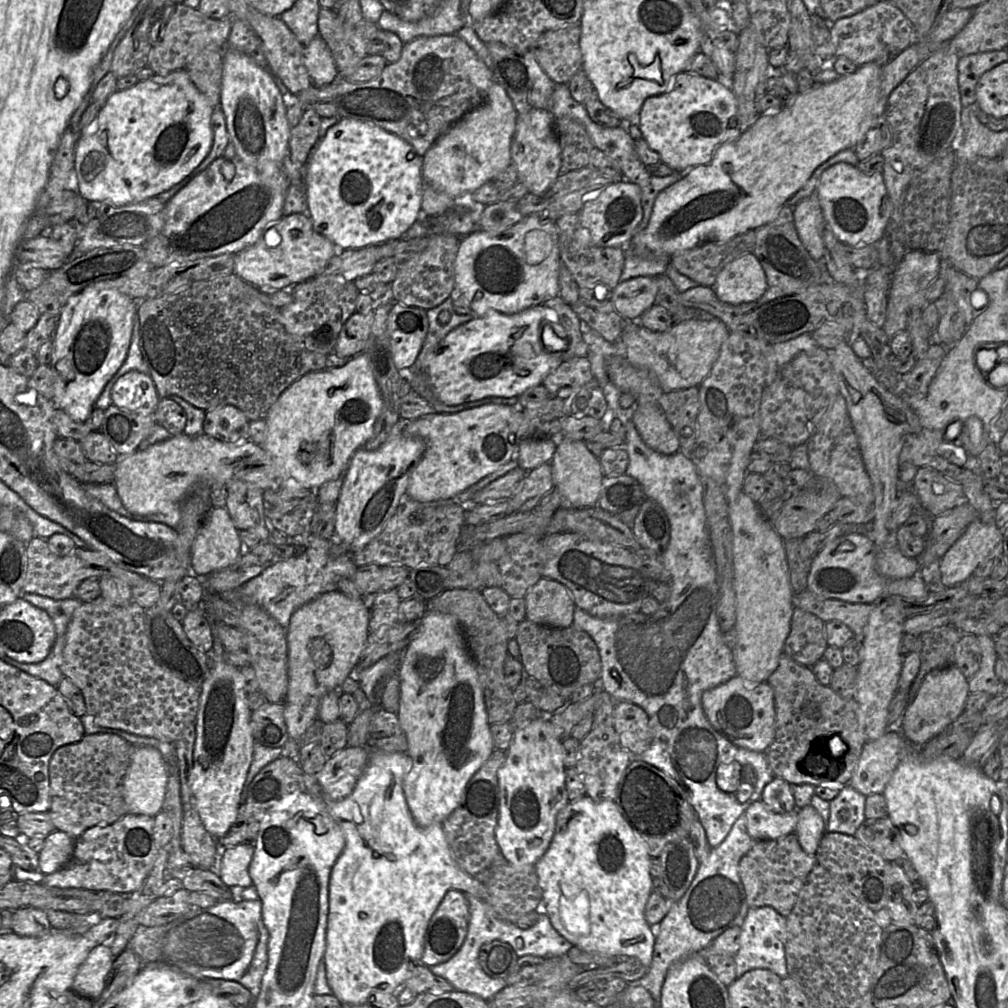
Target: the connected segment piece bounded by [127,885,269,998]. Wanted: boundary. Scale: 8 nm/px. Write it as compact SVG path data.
M254 885L246 888L240 886L230 888L236 901L218 901L207 909L193 908L187 914L161 926L139 925L127 949L132 949L140 957L143 965L165 964L199 980L234 981L254 993L256 998L268 965L269 933L262 918L262 903Z

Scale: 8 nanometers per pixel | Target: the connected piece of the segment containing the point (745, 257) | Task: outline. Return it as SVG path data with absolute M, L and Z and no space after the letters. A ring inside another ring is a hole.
M752 253L743 254L728 263L713 285L717 298L731 305L756 301L767 288L765 272Z

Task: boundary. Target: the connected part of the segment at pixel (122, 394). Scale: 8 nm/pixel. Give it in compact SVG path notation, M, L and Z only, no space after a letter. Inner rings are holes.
M136 370L122 375L111 389L112 403L138 414L154 414L160 397L150 374Z

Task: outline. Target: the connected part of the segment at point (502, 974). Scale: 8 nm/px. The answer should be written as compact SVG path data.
M492 941L481 946L478 961L491 978L505 979L513 971L518 956L506 942Z

